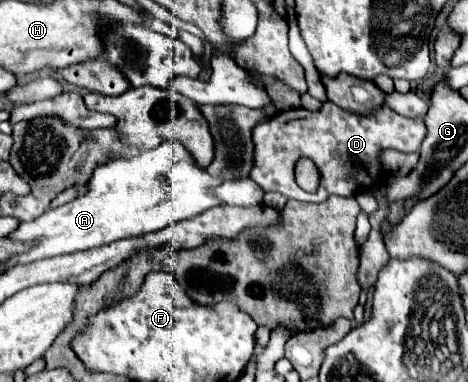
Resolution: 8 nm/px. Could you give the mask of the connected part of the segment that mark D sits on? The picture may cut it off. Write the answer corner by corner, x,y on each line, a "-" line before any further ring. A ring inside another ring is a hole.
325,101
319,111
287,109
255,127
255,163
249,177
263,191
279,191
287,199
307,203
323,203
329,195
351,197
381,179
383,169
377,157
383,149
397,149
403,153
419,151
425,135
427,129
423,119
403,117
387,105
379,107
375,115
351,115
351,111
343,111
331,101
-
301,157
309,157
317,165
319,187
315,193
303,191
295,181
295,165

